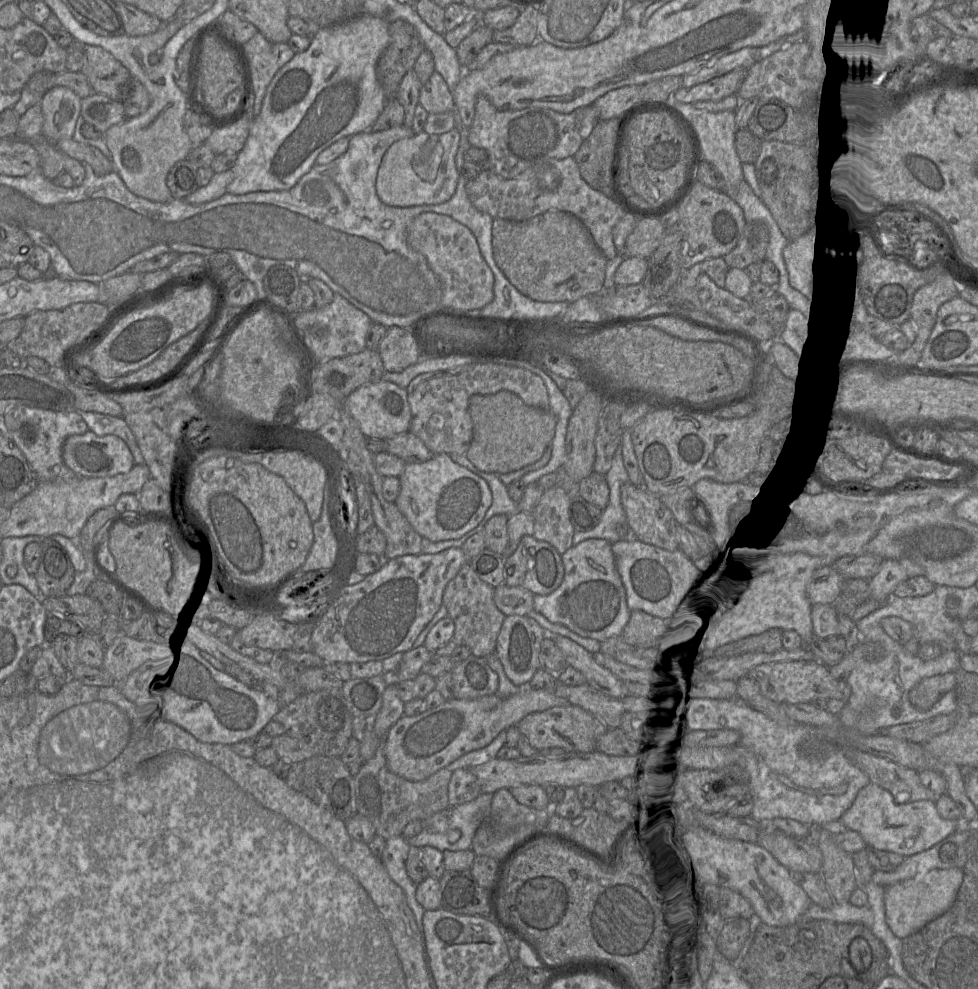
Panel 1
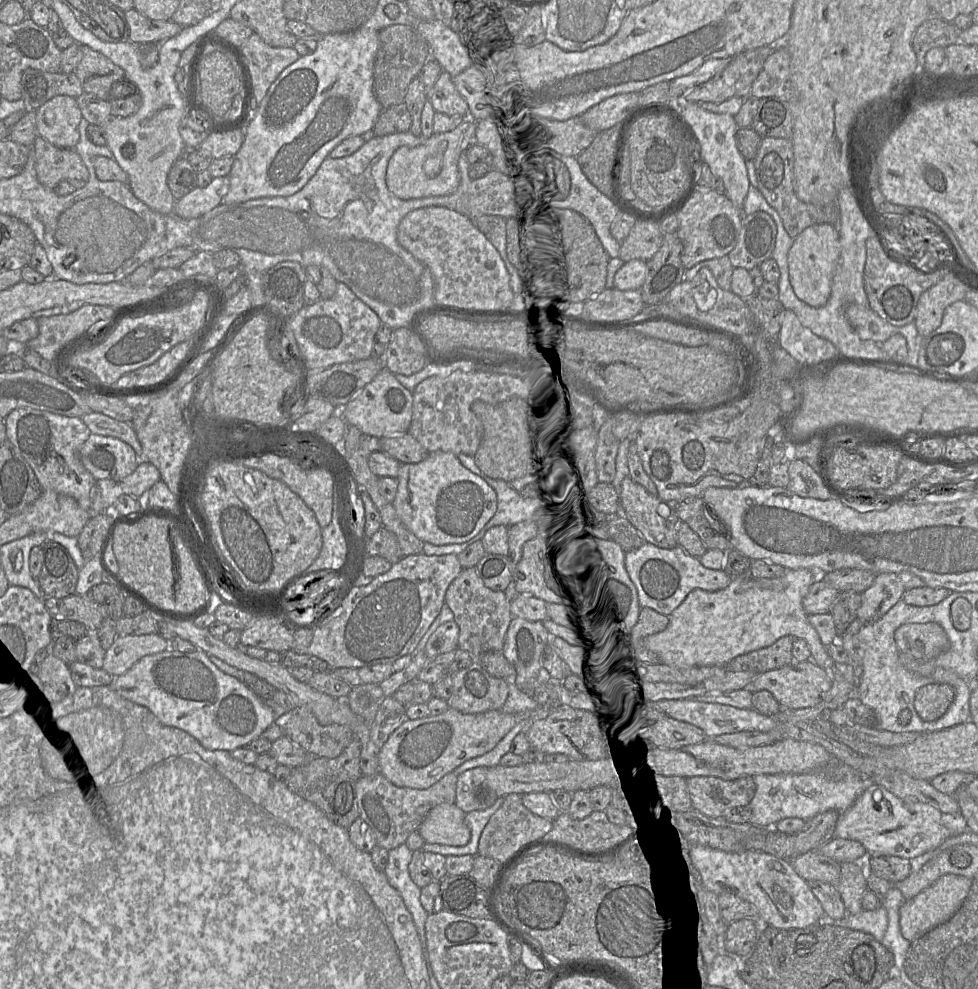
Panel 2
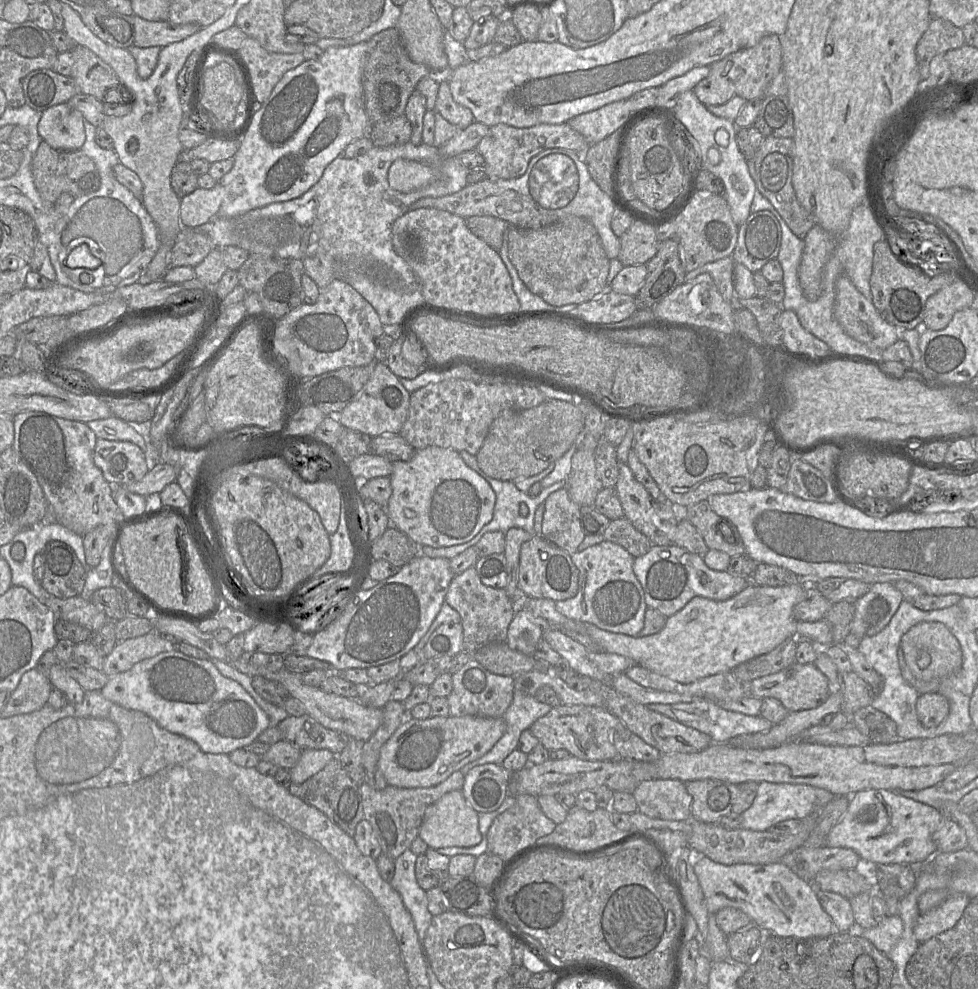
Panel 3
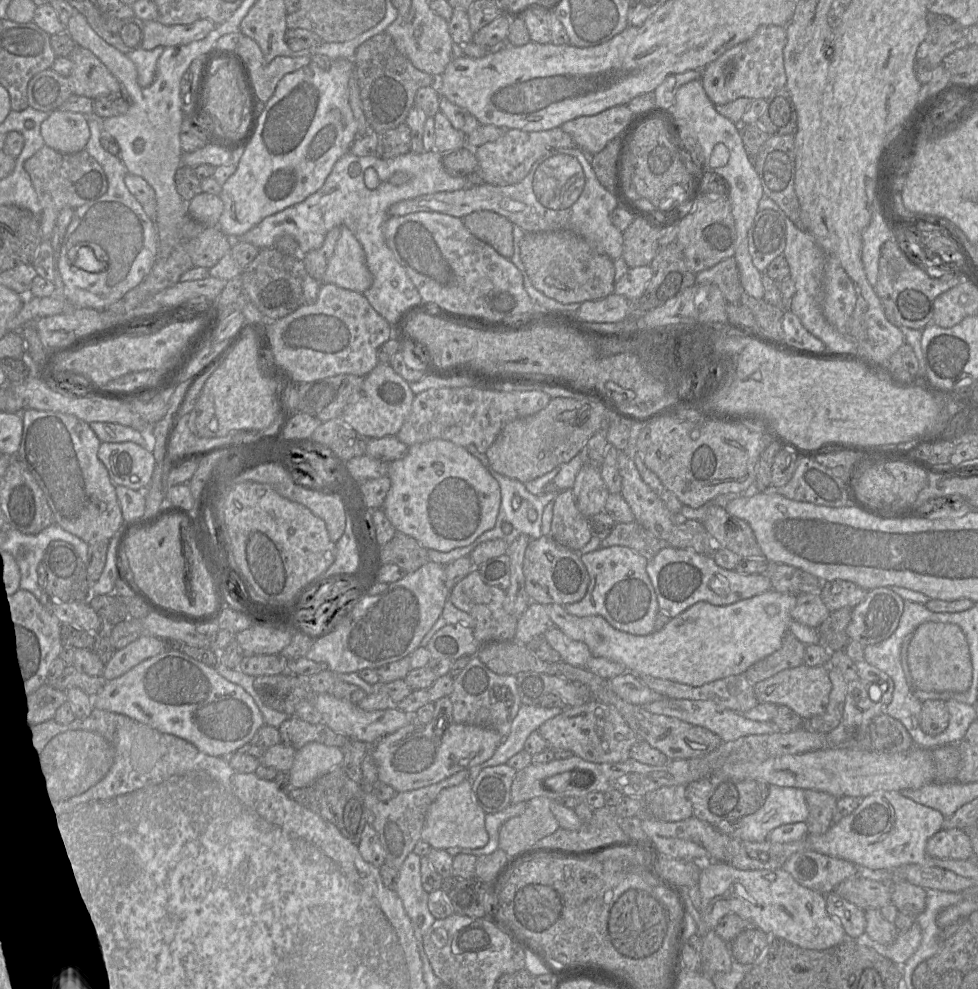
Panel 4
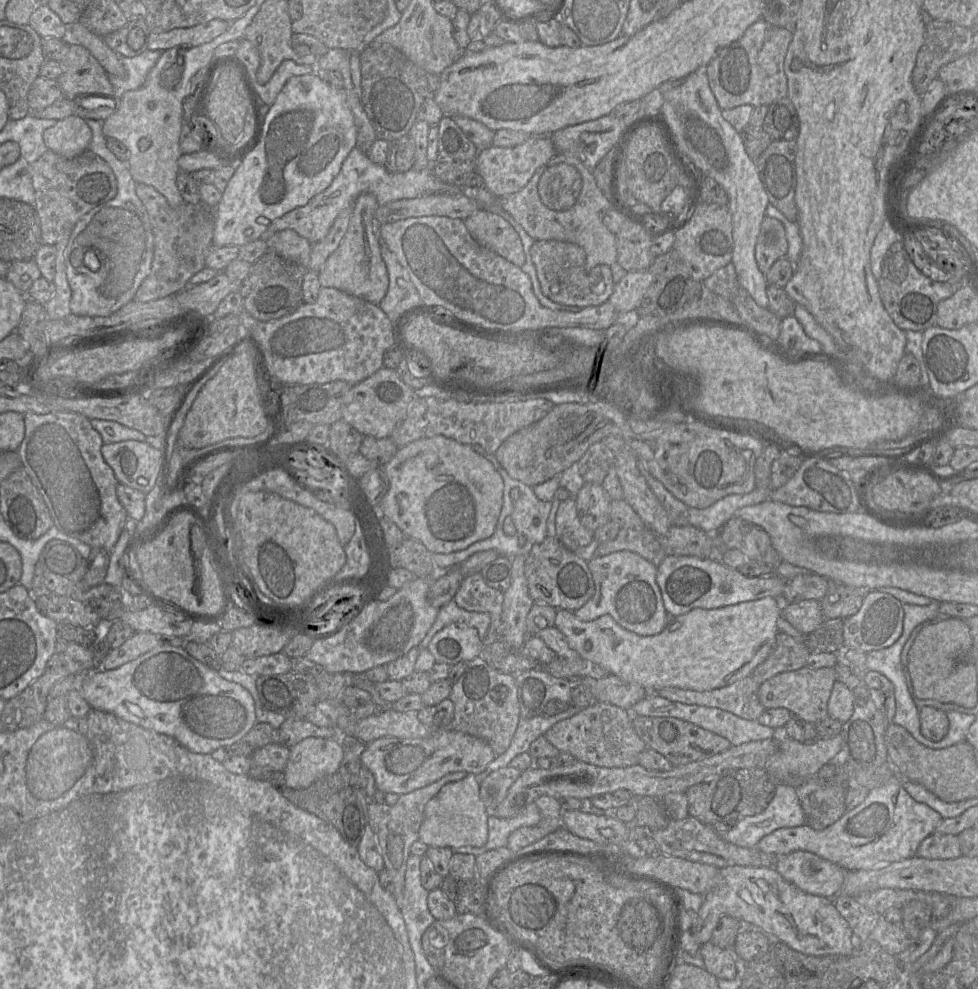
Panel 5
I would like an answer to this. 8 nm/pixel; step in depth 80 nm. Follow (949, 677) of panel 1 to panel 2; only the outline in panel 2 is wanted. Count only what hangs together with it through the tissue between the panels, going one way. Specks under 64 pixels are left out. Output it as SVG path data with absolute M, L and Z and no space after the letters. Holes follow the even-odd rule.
M930 682L915 694L914 707L919 717L926 721L941 718L954 699L954 690L947 684Z

